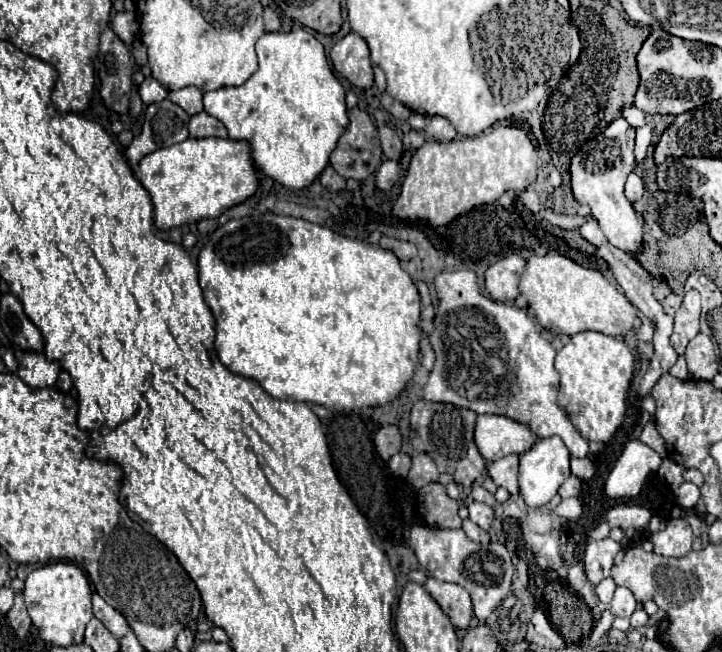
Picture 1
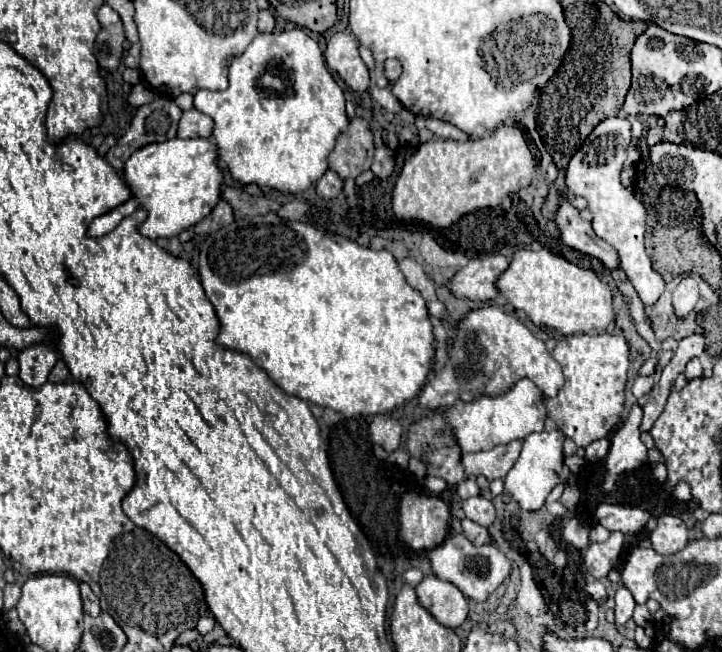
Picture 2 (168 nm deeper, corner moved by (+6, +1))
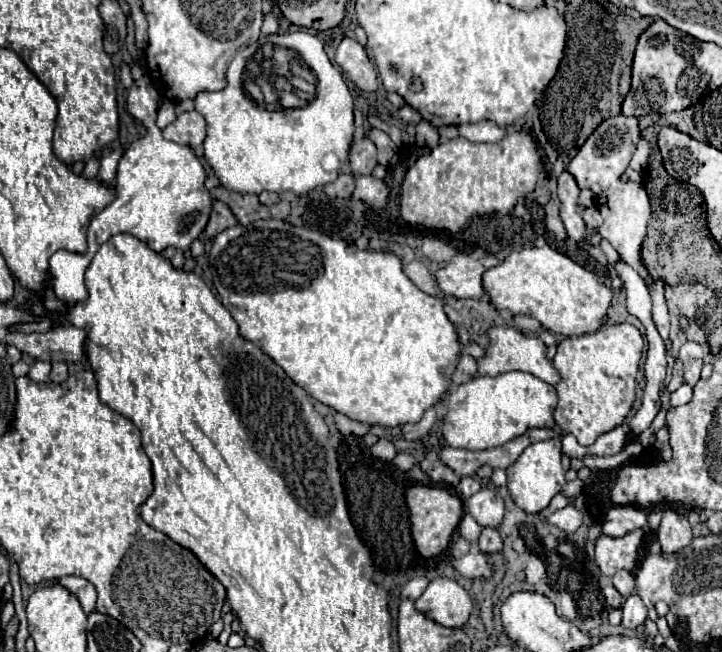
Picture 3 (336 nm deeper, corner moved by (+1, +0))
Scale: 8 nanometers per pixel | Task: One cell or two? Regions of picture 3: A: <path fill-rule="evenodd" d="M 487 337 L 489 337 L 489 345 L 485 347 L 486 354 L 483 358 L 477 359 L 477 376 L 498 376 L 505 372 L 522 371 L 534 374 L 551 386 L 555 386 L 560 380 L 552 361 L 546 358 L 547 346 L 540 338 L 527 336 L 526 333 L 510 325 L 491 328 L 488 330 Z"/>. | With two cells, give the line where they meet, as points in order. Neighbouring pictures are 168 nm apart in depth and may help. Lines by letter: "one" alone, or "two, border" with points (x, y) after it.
A: one

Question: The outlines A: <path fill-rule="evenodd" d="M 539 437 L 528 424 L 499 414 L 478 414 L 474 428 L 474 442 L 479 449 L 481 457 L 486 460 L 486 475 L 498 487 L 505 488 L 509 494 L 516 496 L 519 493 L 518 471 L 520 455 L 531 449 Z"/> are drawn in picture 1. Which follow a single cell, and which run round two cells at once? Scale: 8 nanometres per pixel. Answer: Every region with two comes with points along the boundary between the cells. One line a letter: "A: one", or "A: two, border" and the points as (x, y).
A: two, border (520, 454), (518, 452), (511, 452), (486, 463)

